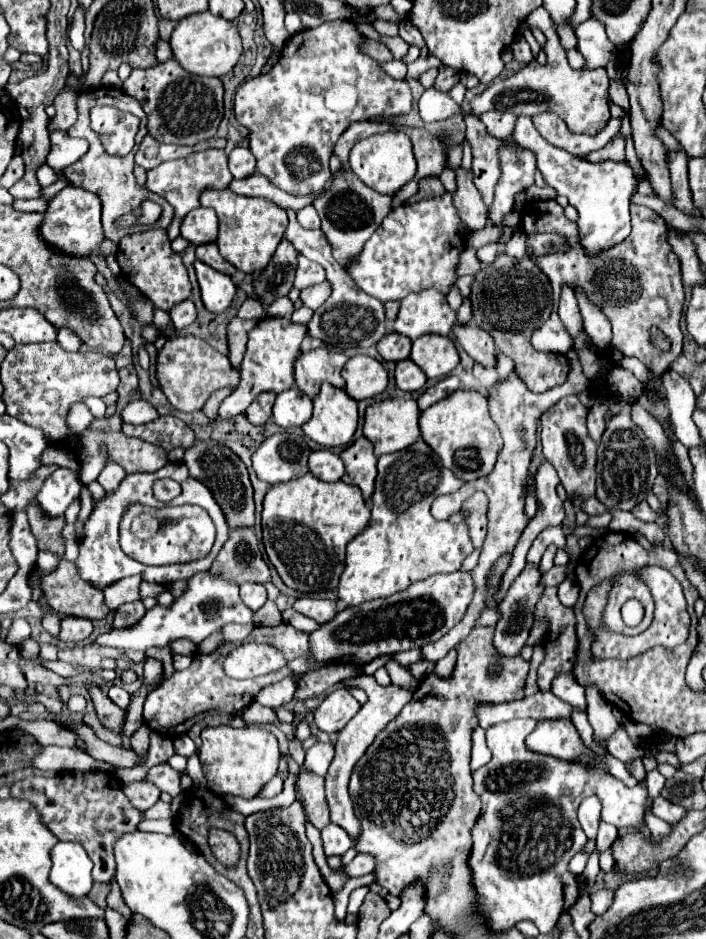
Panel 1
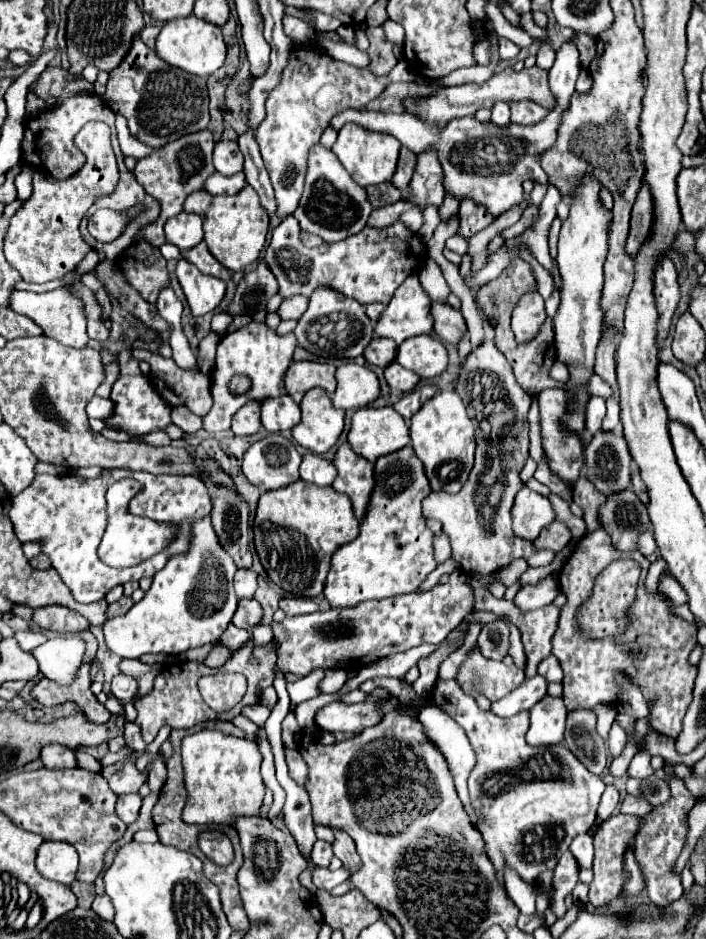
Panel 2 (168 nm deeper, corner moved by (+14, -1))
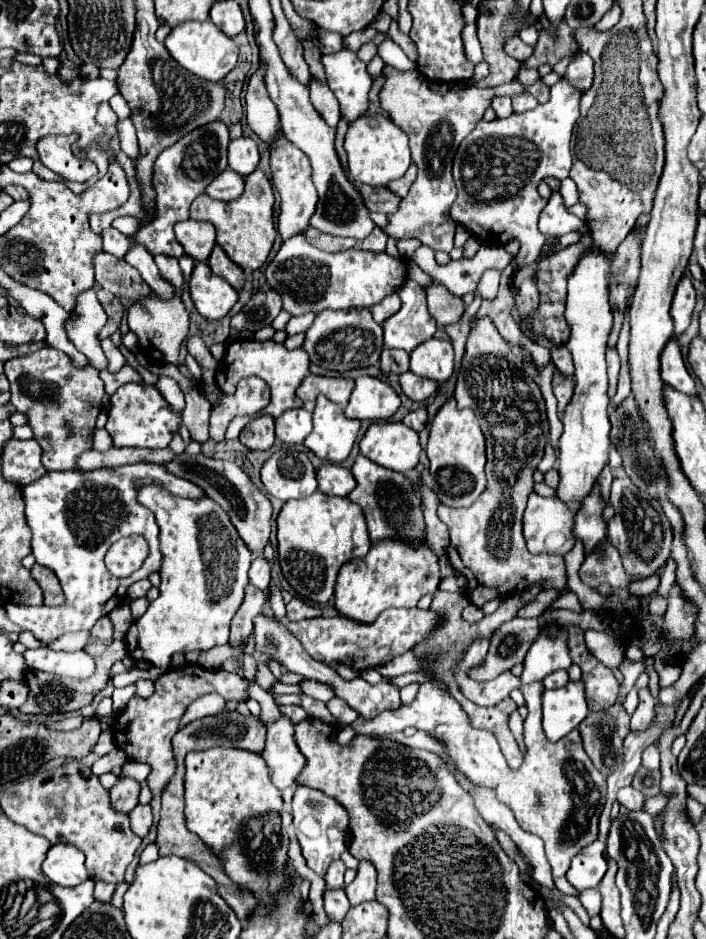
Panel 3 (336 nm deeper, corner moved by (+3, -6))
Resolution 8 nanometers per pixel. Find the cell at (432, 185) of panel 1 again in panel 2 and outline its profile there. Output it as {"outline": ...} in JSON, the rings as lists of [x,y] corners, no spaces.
{"outline":[[[400,199],[400,201],[396,201],[396,203],[392,203],[392,205],[374,209],[372,215],[370,215],[370,219],[368,219],[368,225],[372,225],[372,227],[386,227],[386,225],[398,221],[400,215],[402,215],[404,211],[408,211],[410,207],[414,207],[412,201]]]}

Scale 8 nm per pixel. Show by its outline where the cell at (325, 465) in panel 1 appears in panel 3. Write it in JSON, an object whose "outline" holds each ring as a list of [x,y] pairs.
{"outline":[[[323,464],[317,470],[317,482],[319,490],[329,496],[347,496],[357,486],[351,470],[339,464]]]}

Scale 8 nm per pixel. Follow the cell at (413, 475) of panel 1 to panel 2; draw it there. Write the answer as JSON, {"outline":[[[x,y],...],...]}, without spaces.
{"outline":[[[406,445],[390,455],[380,457],[374,463],[374,479],[374,493],[370,497],[366,517],[360,523],[360,535],[354,541],[336,549],[332,555],[332,567],[328,571],[324,587],[324,597],[330,601],[332,607],[354,607],[362,601],[416,591],[426,581],[426,577],[438,567],[438,563],[434,561],[434,533],[426,527],[426,519],[420,513],[420,503],[432,489],[424,473],[424,465],[414,453],[414,449]]]}

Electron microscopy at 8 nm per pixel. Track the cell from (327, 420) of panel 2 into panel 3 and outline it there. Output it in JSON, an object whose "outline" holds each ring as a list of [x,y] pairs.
{"outline":[[[325,396],[317,398],[313,412],[313,432],[305,438],[305,446],[321,460],[343,462],[359,434],[361,424],[349,420],[343,414],[343,408],[329,402]]]}

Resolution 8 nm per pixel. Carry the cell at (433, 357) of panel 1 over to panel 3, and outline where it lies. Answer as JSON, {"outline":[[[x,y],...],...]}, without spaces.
{"outline":[[[431,338],[411,352],[411,372],[435,382],[445,382],[453,374],[453,346],[449,340]]]}

